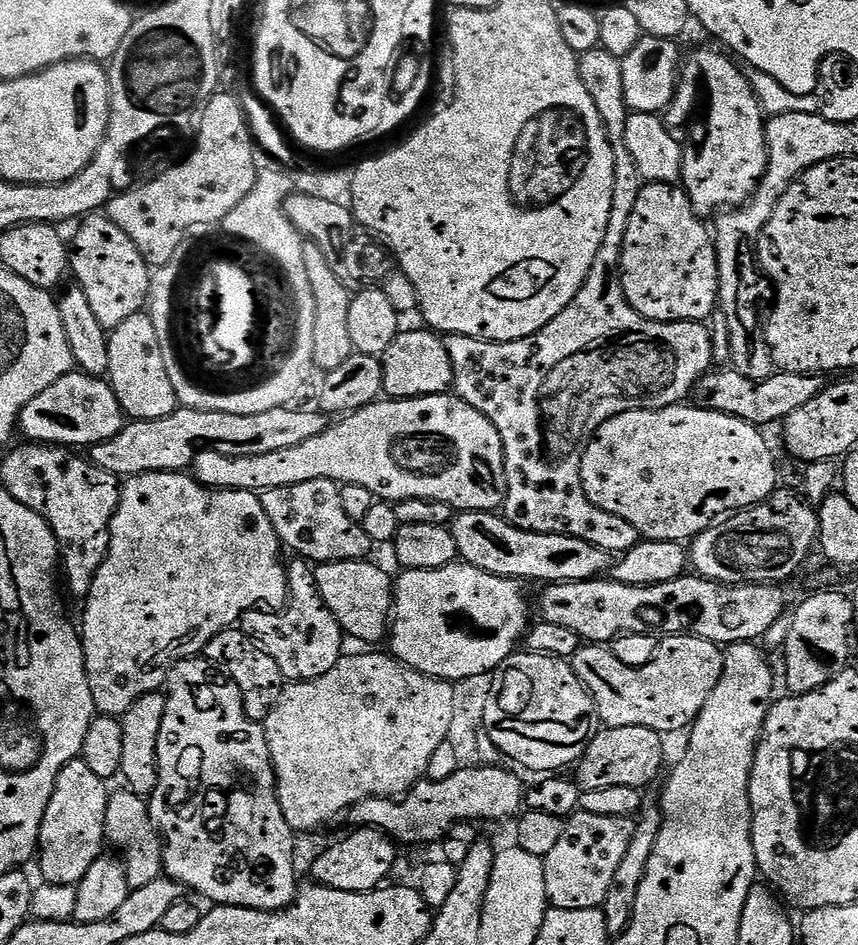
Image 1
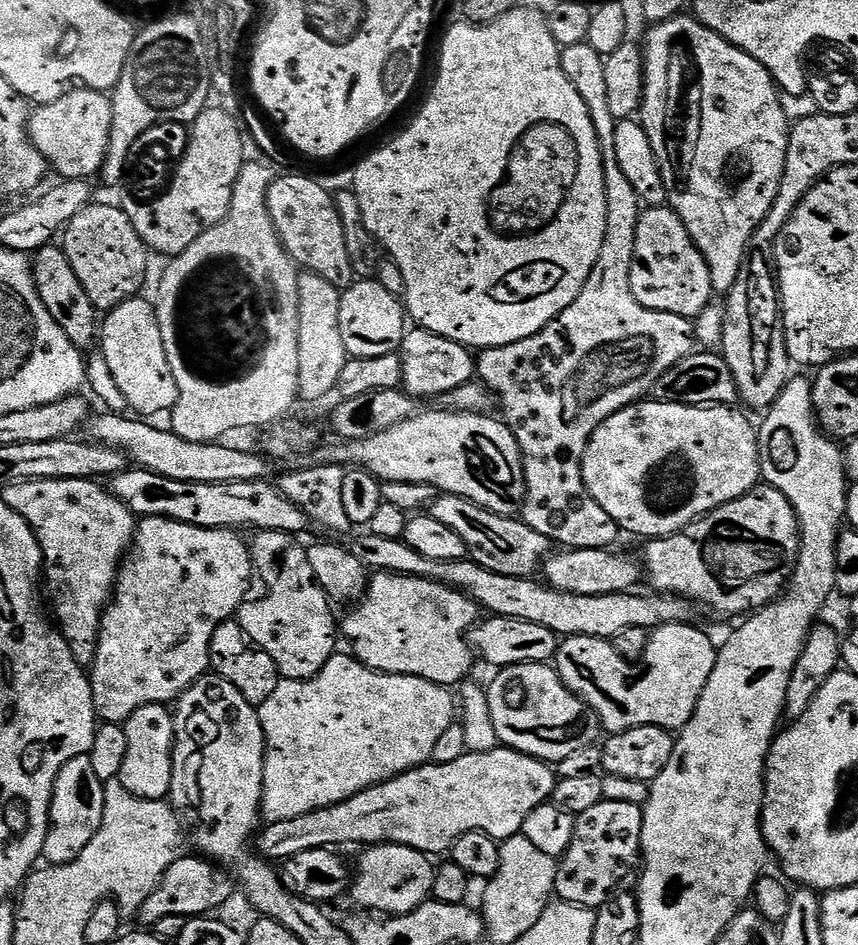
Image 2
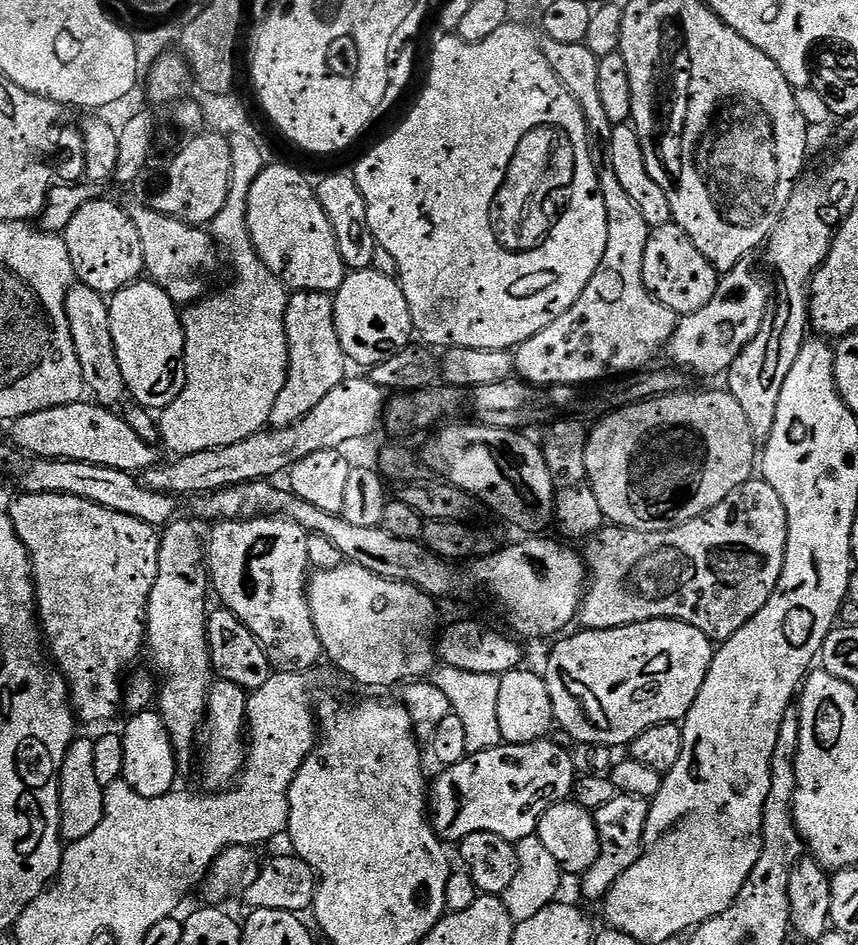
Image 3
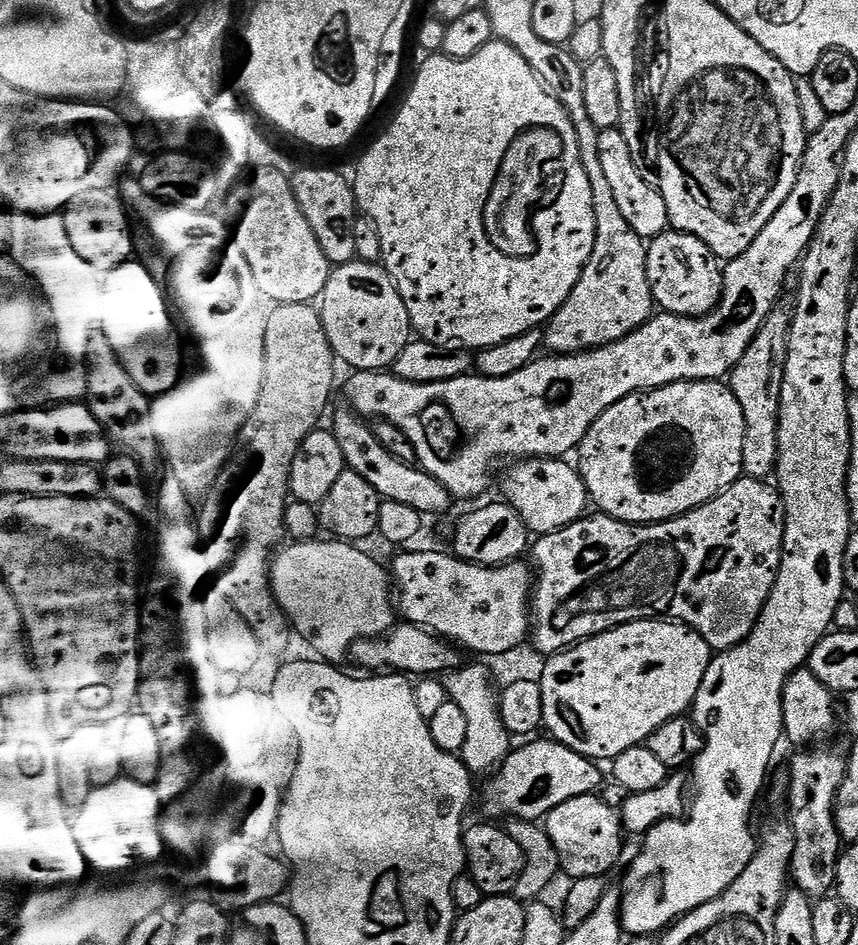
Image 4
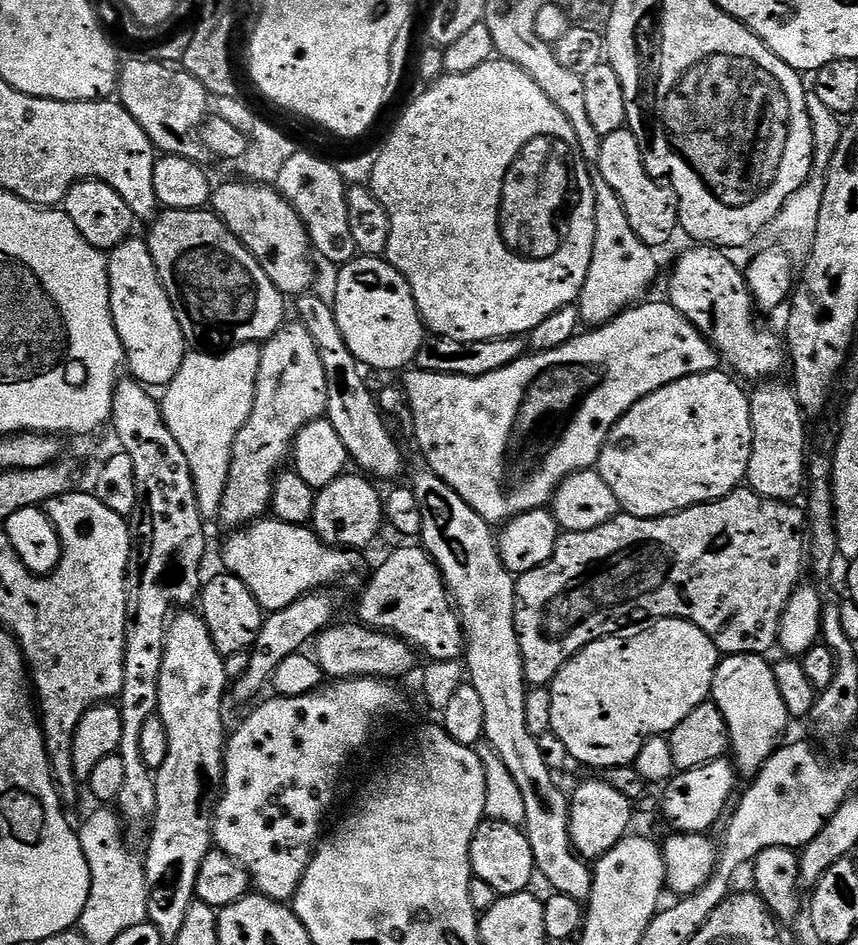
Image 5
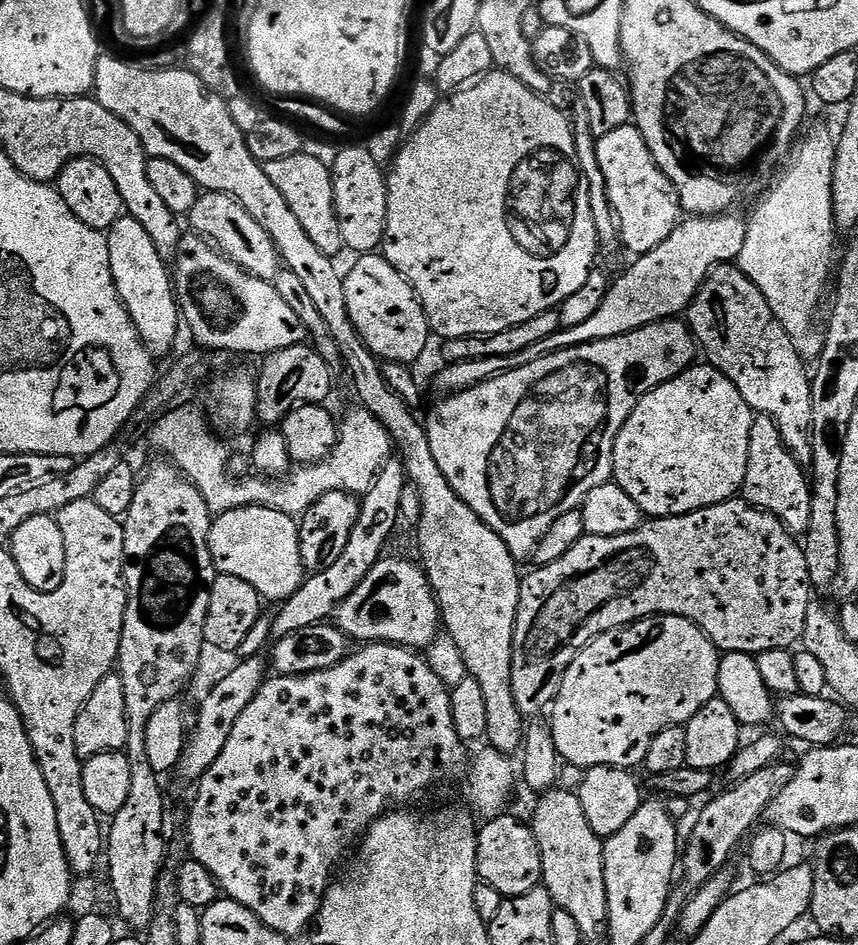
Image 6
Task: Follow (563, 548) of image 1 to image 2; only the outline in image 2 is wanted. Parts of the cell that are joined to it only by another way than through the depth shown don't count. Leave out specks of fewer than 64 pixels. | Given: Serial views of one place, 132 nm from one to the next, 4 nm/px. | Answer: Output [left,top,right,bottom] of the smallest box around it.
[430,494,554,577]

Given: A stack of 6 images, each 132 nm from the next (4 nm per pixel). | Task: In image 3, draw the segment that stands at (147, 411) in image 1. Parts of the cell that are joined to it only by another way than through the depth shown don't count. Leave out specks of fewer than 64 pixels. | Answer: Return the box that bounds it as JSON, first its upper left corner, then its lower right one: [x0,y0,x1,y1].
[108,278,184,410]

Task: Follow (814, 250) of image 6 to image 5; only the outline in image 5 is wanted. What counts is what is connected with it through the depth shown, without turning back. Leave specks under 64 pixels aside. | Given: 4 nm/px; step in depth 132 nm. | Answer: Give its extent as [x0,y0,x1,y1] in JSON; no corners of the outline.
[774,94,842,241]

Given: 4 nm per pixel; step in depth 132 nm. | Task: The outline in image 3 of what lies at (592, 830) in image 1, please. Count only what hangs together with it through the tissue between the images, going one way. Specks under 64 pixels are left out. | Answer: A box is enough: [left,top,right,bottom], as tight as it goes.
[579,794,649,901]

